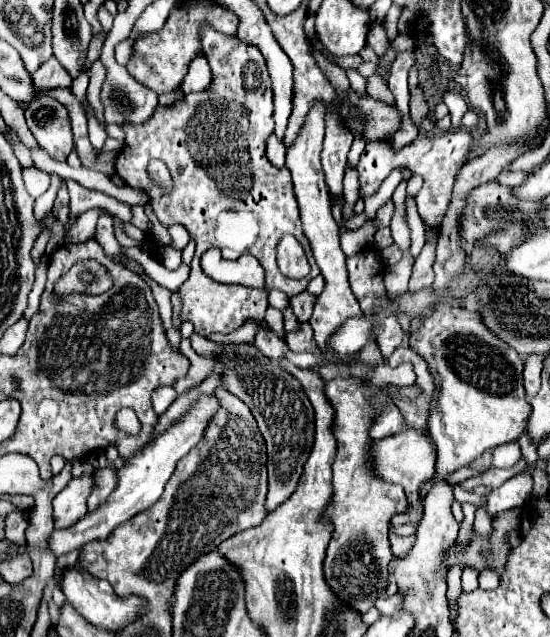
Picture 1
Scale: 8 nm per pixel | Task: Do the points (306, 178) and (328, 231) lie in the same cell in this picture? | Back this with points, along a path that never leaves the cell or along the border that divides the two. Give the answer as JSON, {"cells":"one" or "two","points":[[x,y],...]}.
{"cells":"one","points":[[307,197]]}

